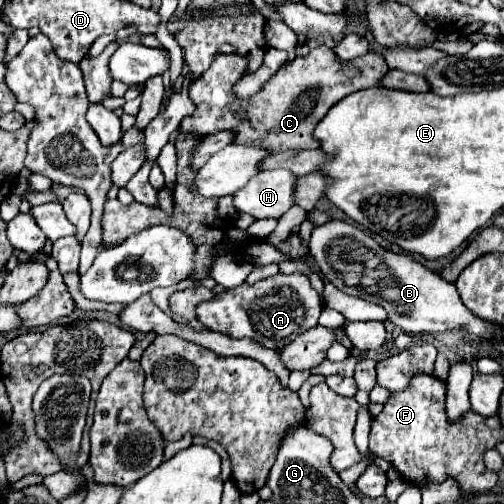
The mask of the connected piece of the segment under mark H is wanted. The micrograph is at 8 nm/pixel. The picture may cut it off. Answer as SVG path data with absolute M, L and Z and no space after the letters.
M266 170L236 190L232 204L238 212L254 218L280 218L294 206L294 186L296 176L288 170Z

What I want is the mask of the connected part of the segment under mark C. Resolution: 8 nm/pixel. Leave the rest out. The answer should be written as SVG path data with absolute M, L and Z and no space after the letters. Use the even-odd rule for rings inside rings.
M316 46L310 50L310 54L296 56L286 66L278 68L278 72L262 86L258 94L248 100L240 100L234 96L232 88L238 78L246 76L246 58L216 56L210 70L200 74L200 78L190 84L188 94L196 110L182 120L180 128L184 134L194 134L196 138L222 130L234 130L234 144L258 146L260 142L260 146L270 150L270 154L284 150L312 150L318 148L312 132L324 114L346 94L380 86L386 72L388 66L376 52L342 62L328 46Z

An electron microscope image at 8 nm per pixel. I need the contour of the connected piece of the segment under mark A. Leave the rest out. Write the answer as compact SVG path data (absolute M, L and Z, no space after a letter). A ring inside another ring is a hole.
M276 274L252 286L244 282L196 306L196 318L208 330L222 332L232 338L250 338L266 348L282 348L298 334L318 326L320 312L322 298L304 274Z

